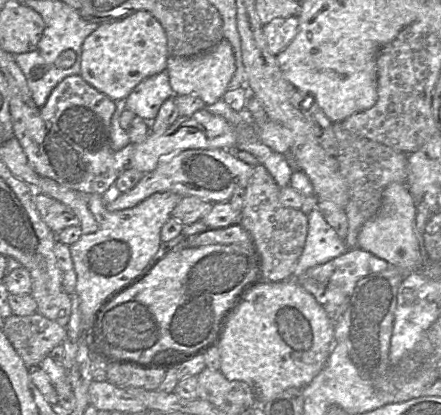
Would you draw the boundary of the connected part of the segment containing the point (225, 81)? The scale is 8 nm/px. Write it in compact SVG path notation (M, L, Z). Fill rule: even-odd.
M223 39L216 46L201 54L189 57L169 56L166 72L175 96L194 94L206 105L223 98L236 71L235 55L231 43Z

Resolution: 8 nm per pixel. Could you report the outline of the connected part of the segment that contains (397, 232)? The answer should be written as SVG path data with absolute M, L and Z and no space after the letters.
M391 183L383 191L377 214L366 221L358 236L358 247L385 260L390 266L417 271L421 265L420 249L415 235L416 208L412 195L404 183Z

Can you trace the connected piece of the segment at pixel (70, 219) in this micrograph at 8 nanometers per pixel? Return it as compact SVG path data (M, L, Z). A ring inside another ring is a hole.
M34 192L34 203L43 221L56 234L70 226L80 225L74 210L52 197Z

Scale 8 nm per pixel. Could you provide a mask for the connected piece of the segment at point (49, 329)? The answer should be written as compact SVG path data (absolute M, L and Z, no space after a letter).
M37 312L26 316L12 314L4 318L2 329L28 368L39 367L42 360L55 346L62 344L67 335L66 326L61 326Z

